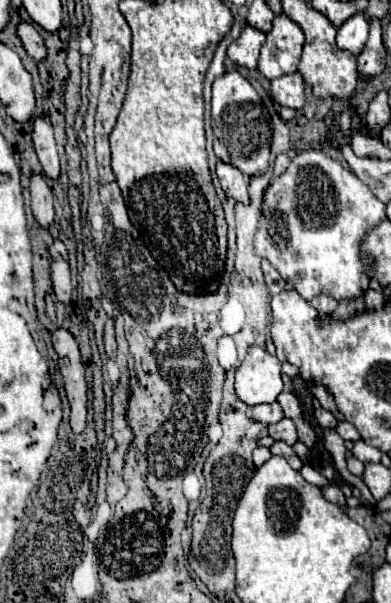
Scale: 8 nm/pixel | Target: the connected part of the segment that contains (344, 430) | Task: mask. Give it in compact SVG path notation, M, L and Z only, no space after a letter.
M339 422L339 426L337 426L335 430L337 430L339 436L345 438L345 440L353 440L353 442L355 442L355 440L361 440L357 428L355 428L351 422Z

